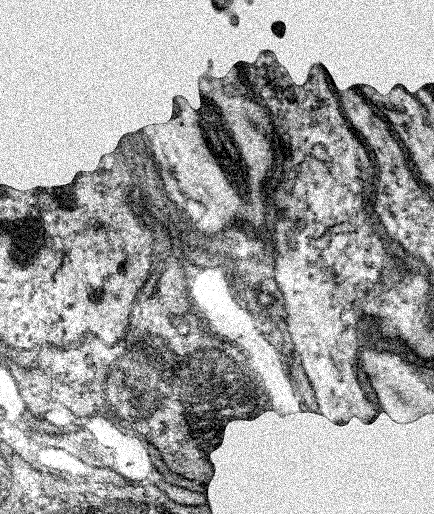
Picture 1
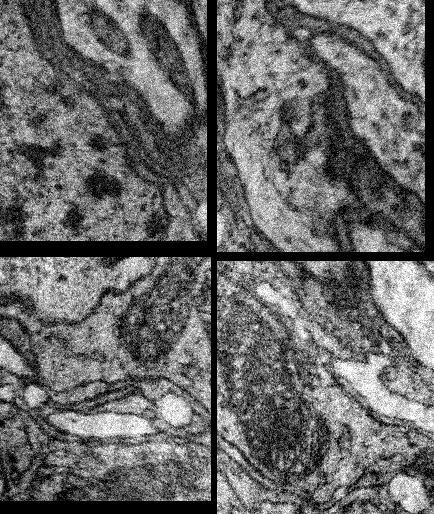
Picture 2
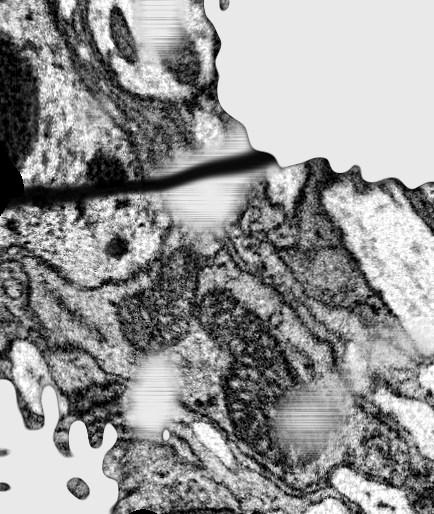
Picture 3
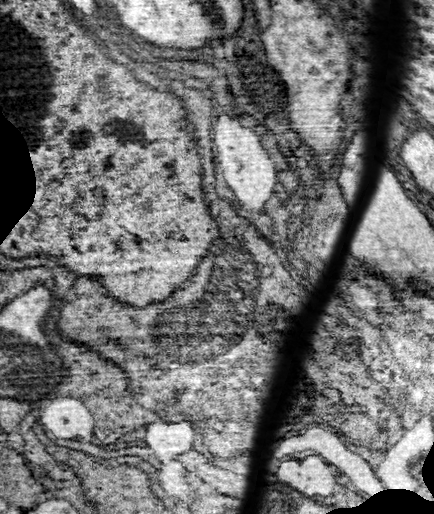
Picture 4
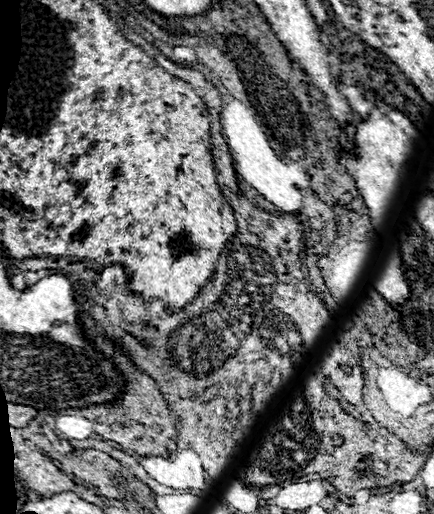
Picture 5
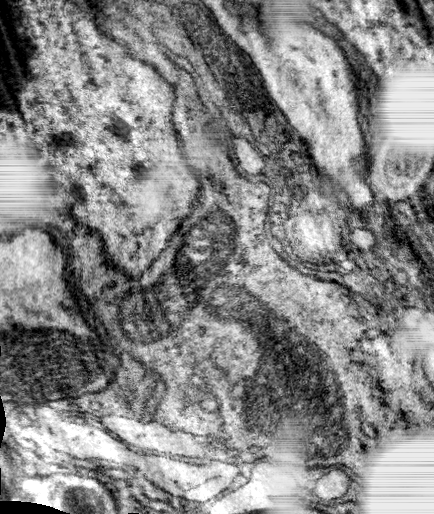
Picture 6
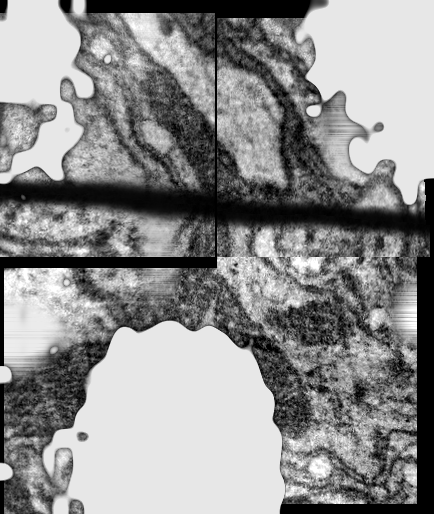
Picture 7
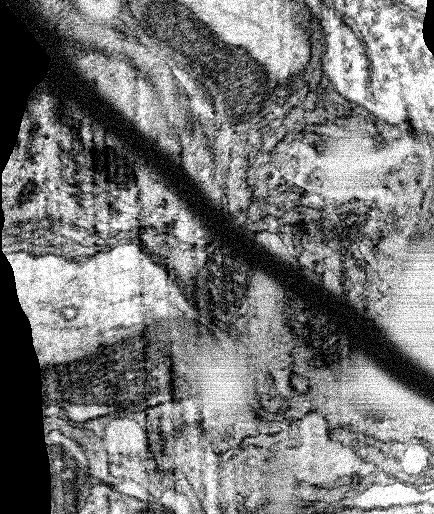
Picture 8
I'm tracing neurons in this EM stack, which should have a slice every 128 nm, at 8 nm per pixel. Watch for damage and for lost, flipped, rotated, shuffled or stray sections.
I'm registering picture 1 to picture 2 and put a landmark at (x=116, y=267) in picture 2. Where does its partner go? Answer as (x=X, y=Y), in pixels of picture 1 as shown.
(x=102, y=317)

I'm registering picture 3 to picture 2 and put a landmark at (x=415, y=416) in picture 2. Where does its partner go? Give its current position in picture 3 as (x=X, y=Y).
(x=400, y=415)

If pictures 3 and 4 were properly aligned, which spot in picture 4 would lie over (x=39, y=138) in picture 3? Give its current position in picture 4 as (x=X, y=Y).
(x=48, y=98)

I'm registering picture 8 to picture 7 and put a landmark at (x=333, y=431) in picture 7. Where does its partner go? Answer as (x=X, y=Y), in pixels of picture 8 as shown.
(x=428, y=419)

